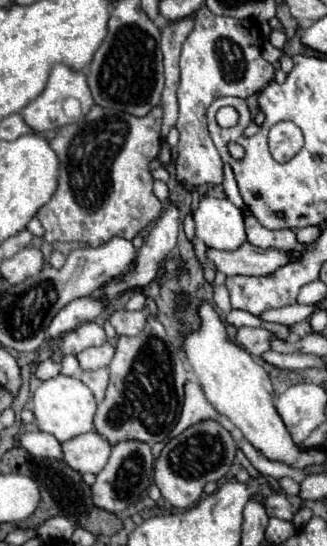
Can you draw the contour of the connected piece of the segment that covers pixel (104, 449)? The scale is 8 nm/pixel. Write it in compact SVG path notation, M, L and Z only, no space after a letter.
M88 432L68 442L62 442L62 456L72 470L80 474L98 474L106 466L106 460L110 456L110 444L106 444L106 440L102 440L102 436L98 436L96 432Z

